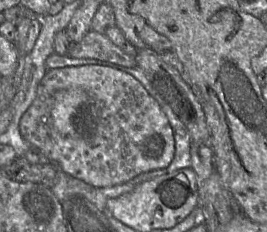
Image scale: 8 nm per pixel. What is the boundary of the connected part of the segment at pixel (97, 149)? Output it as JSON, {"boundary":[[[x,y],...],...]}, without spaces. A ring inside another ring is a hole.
{"boundary":[[[80,65],[80,66],[68,66],[62,68],[55,68],[47,70],[46,74],[40,81],[36,97],[27,111],[23,114],[20,120],[19,130],[21,136],[31,144],[32,148],[38,149],[42,154],[44,154],[48,159],[52,160],[57,166],[59,166],[64,172],[69,174],[70,176],[80,179],[87,184],[90,184],[94,187],[113,187],[115,185],[123,184],[131,179],[135,178],[137,175],[152,171],[155,169],[163,169],[167,168],[172,162],[175,155],[175,139],[172,127],[166,117],[166,115],[161,110],[158,102],[148,93],[148,91],[143,87],[143,85],[132,75],[101,65]],[[71,87],[78,87],[85,90],[90,96],[92,96],[95,100],[100,102],[100,118],[97,121],[91,121],[88,127],[82,126],[82,137],[69,137],[61,135],[57,132],[53,126],[53,120],[51,116],[51,110],[54,104],[54,97],[56,92],[68,89]]]}

